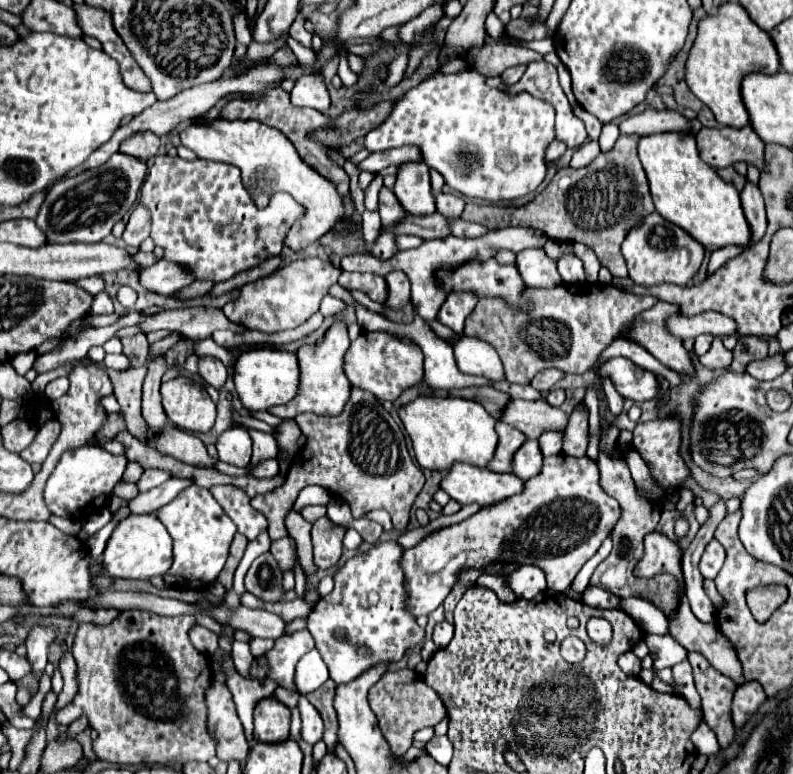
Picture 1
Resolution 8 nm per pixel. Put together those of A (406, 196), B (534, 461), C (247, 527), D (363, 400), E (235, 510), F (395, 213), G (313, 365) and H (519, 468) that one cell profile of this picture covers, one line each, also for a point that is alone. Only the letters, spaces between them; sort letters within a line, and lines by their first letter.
A
B H
C E
D
F
G

